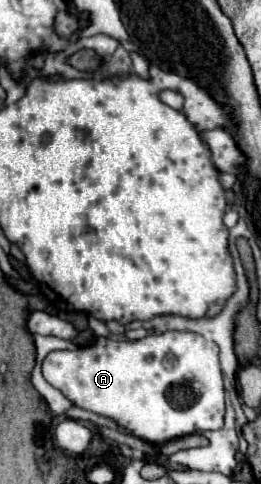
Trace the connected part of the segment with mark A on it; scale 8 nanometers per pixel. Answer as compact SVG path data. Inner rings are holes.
M166 331L160 335L146 335L136 341L114 341L96 337L87 346L74 350L52 351L42 361L44 379L60 389L74 405L108 415L118 427L128 429L132 435L160 445L170 439L190 435L194 431L220 429L224 425L224 383L218 363L218 345L190 331Z

